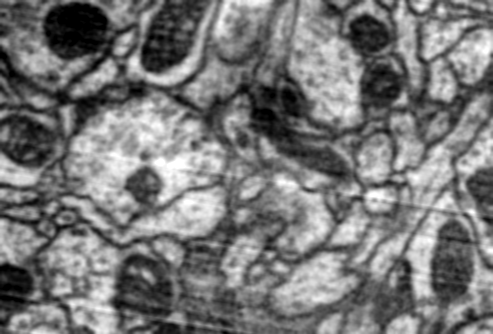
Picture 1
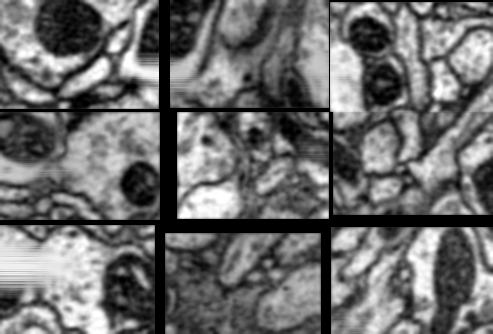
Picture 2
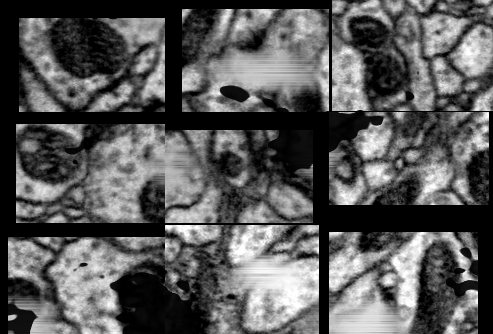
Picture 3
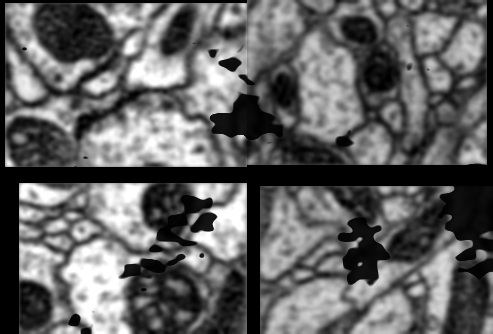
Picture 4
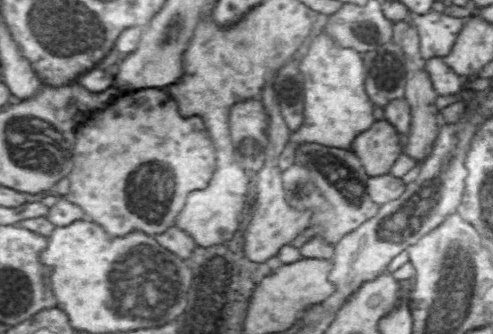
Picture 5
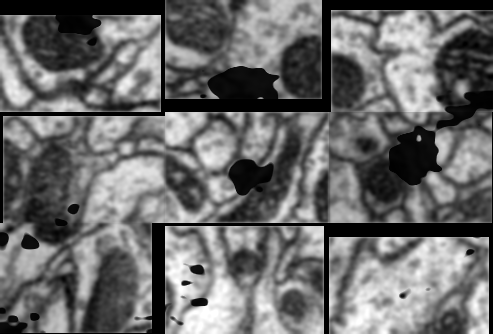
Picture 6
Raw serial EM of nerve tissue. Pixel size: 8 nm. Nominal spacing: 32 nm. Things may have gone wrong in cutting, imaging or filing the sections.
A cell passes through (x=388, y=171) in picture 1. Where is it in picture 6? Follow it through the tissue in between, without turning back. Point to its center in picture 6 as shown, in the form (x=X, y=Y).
(x=215, y=147)

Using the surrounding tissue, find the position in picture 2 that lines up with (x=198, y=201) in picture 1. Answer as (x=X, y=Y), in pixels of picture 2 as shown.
(x=210, y=197)

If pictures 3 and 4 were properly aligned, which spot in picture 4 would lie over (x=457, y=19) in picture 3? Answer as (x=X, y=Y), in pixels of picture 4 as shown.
(x=448, y=18)

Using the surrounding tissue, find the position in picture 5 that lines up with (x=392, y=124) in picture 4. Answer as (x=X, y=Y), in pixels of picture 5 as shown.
(x=398, y=126)

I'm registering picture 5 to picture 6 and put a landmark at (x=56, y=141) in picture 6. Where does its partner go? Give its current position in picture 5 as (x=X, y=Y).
(x=218, y=248)

